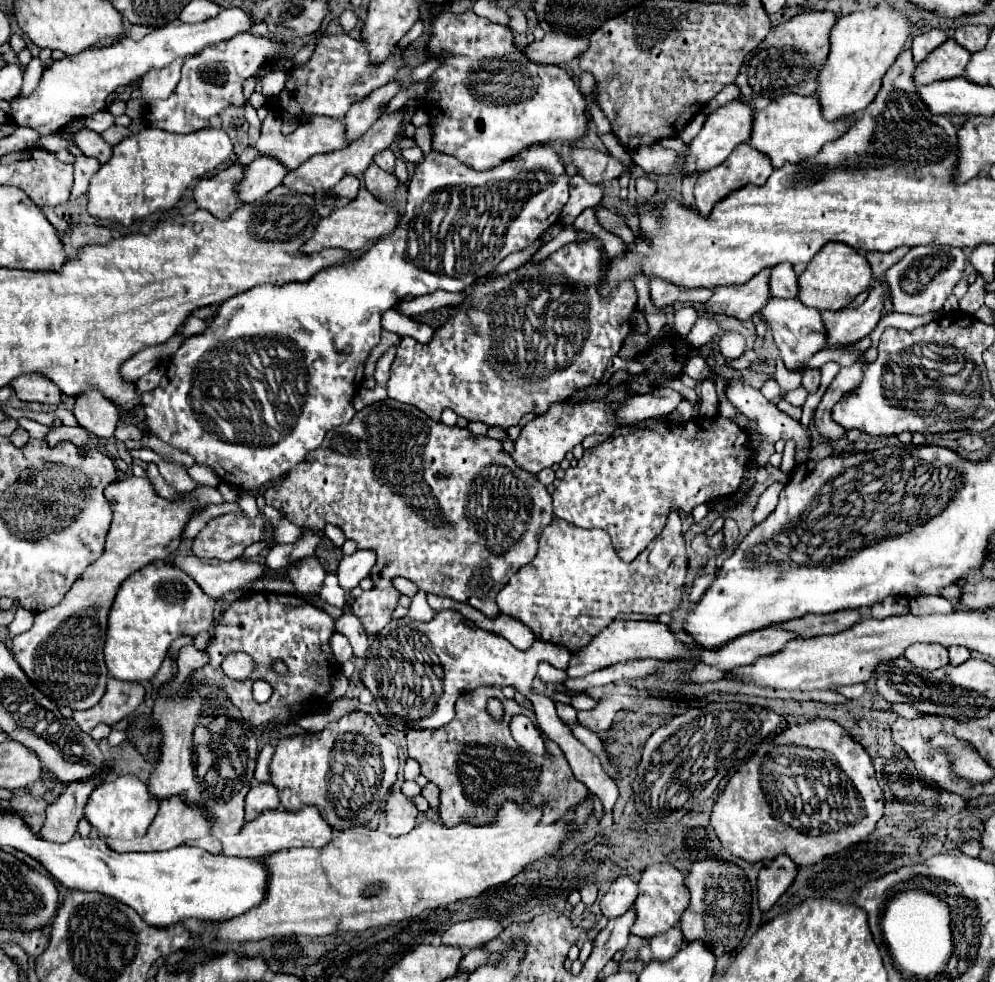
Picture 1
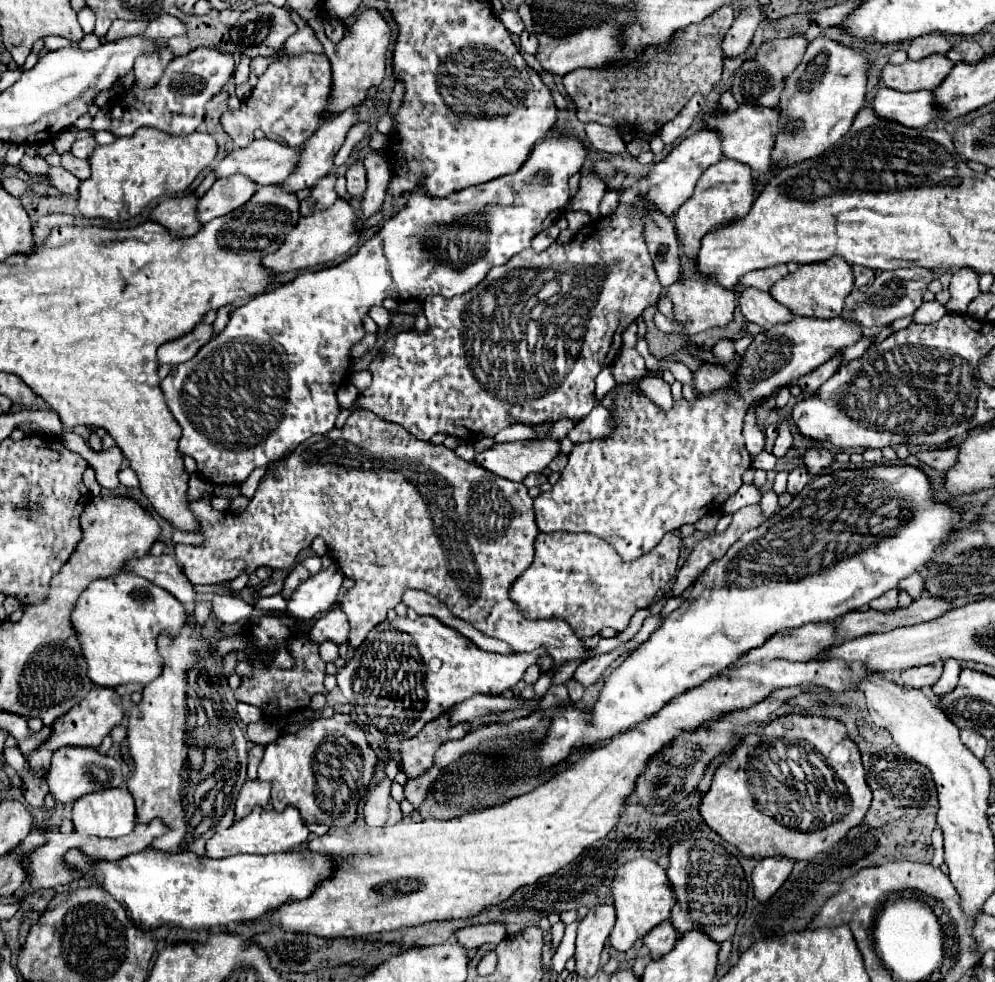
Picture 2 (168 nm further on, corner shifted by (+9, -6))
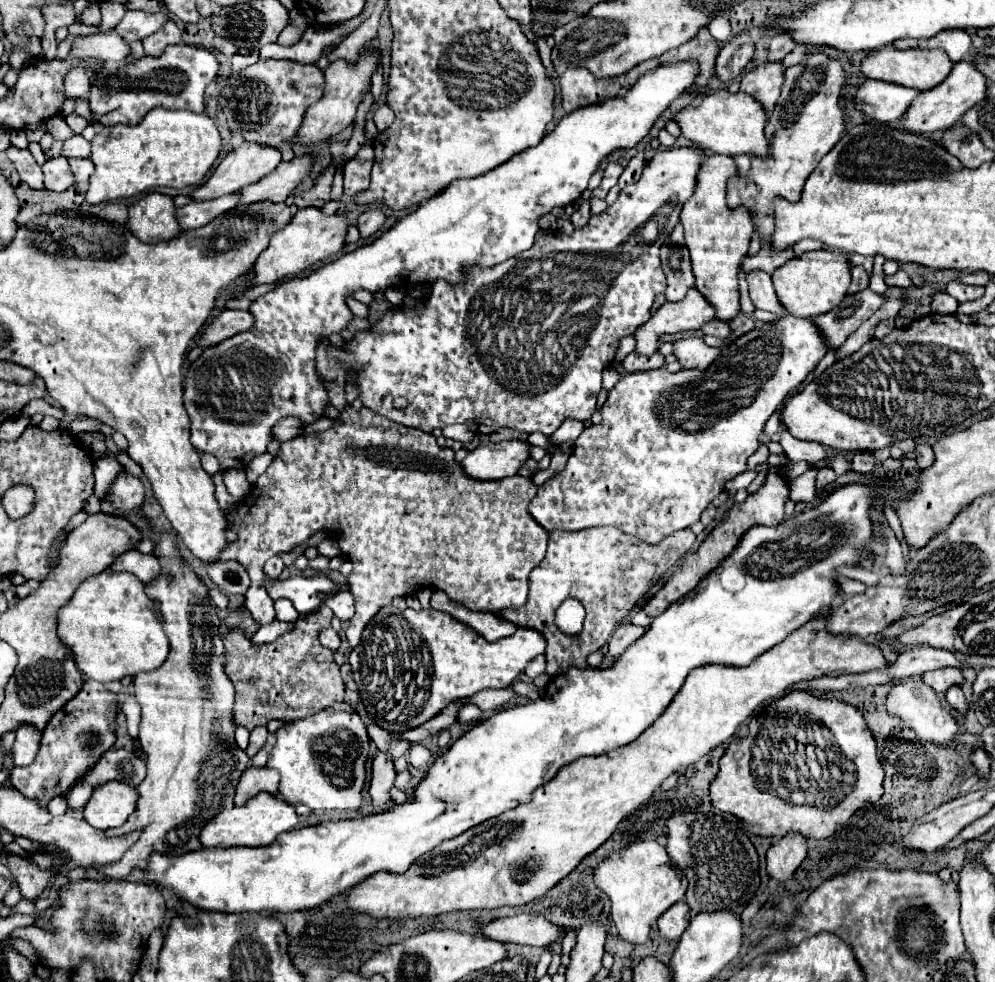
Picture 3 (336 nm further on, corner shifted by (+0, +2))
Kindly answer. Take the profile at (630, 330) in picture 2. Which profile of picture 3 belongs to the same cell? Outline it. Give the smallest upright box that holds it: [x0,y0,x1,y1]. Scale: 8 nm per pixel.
[634,288,716,356]

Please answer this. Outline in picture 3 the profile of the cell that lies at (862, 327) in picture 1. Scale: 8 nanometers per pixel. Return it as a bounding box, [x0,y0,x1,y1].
[528,314,832,544]

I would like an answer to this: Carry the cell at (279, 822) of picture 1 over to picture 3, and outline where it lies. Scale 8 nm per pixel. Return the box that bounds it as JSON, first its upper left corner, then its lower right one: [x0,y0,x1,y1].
[200,792,300,848]

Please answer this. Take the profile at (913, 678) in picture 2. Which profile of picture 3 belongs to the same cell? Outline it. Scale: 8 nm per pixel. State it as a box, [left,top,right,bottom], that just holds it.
[922,668,964,692]

